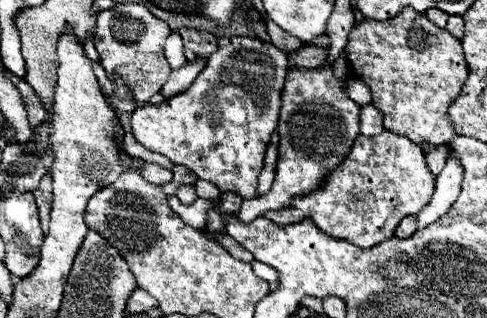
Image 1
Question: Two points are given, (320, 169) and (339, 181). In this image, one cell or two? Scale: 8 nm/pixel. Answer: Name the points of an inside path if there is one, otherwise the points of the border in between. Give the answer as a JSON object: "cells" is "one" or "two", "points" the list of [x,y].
{"cells":"two","points":[[294,199],[307,196],[309,193],[314,193],[317,189],[320,189],[321,185],[327,182],[331,173],[347,159],[353,148],[353,143]]}

